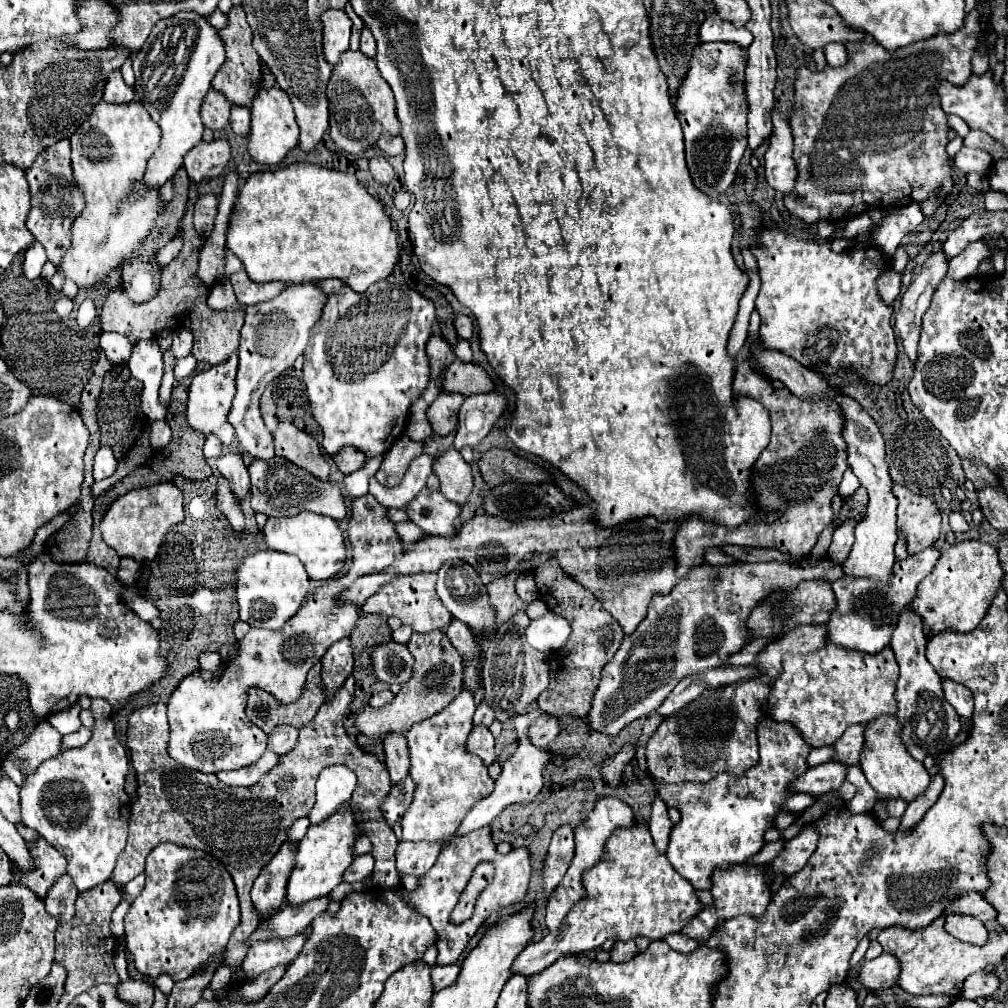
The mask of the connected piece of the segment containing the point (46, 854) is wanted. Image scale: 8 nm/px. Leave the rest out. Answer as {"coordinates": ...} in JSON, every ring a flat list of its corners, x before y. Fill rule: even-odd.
{"coordinates":[[41,835,35,841,27,841,27,845,35,867,31,867,29,871,29,869,21,869,17,863,11,861,11,875,15,883,31,889,35,895,45,899,47,891,57,883,57,879,67,873,67,861]]}

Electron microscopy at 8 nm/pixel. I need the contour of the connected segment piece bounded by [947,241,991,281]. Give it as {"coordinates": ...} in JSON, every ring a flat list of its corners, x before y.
{"coordinates":[[975,241,969,247,965,247,965,251,953,259,949,259,949,269,947,269,947,277,955,279,955,281,963,281,969,279,977,273,977,265,981,263,981,259,989,257,989,249,985,247,983,241]]}

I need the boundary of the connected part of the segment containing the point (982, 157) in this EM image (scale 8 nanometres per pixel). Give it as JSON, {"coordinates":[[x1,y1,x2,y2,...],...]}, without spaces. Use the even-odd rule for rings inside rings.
{"coordinates":[[963,147,955,157,953,157,953,165,955,169,963,171,965,175,971,171,983,173,989,169,991,165,991,155,983,149,971,149,971,147]]}

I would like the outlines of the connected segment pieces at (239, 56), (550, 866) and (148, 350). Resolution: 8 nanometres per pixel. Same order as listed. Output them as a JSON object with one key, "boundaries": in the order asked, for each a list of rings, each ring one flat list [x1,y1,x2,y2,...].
{"boundaries":[[[233,7,227,15,229,15,229,25,219,31,219,35,223,35,223,41,225,41,227,59,221,65,221,69,217,71,217,75,213,79,213,87,223,91,225,97,233,105,251,109,251,103,253,103,255,95,261,89,261,59,259,59,257,51,251,45,253,35,251,35,251,27,249,27,249,23,245,19,245,9,243,7]],[[561,825,551,837,551,845,543,867,543,893,547,899,553,895,555,887,567,873,573,857,575,857,573,829,569,825]],[[139,341,133,347,131,359,129,359,129,369,131,375,143,381,143,391,141,391,141,405,145,415,151,421,163,419,165,409,159,405,157,395,159,395,159,385,163,377,163,353,157,347,157,341]]]}

